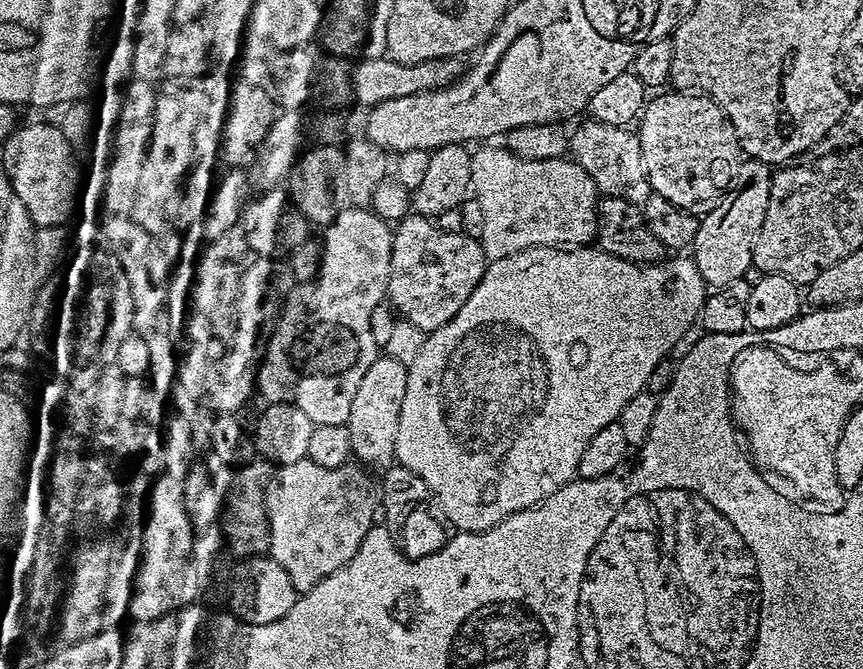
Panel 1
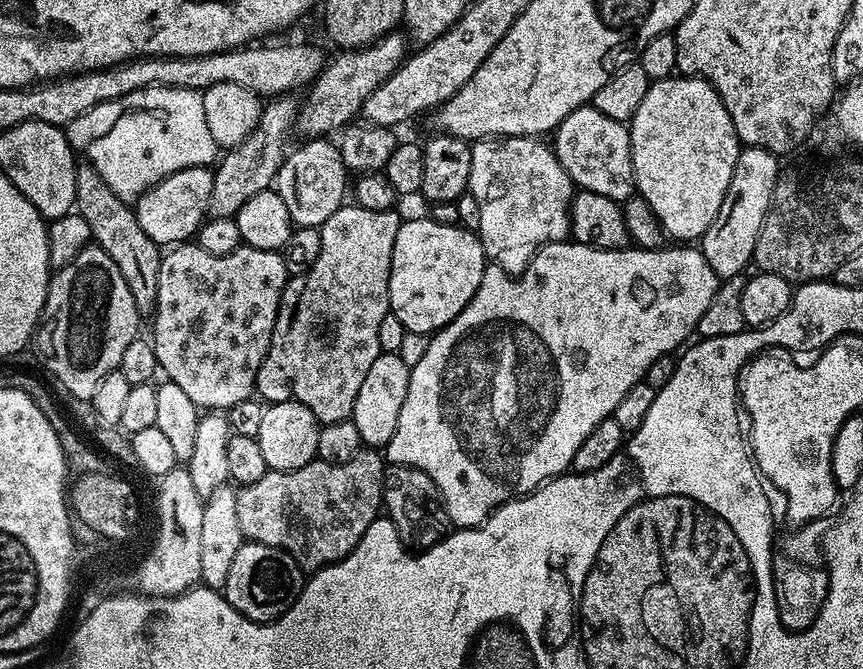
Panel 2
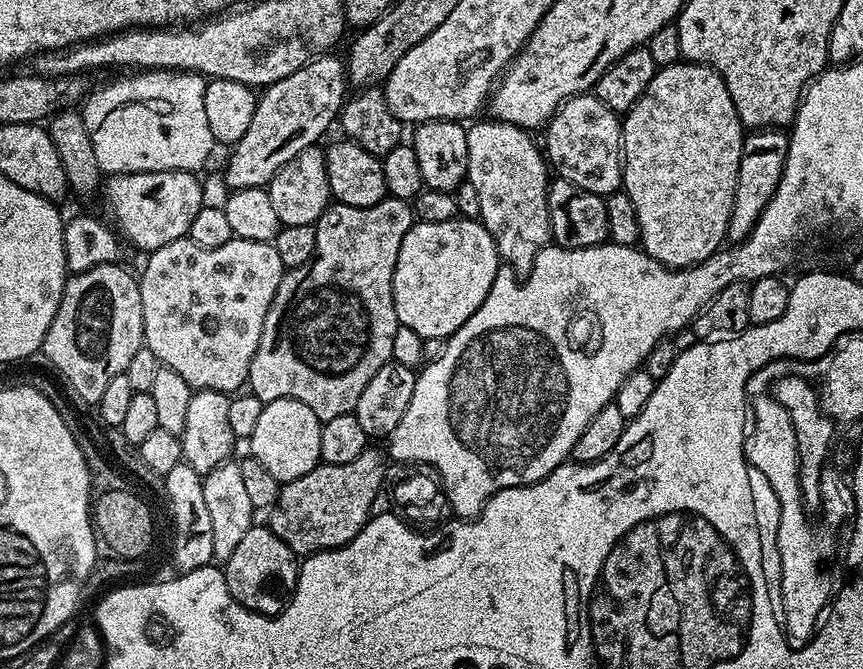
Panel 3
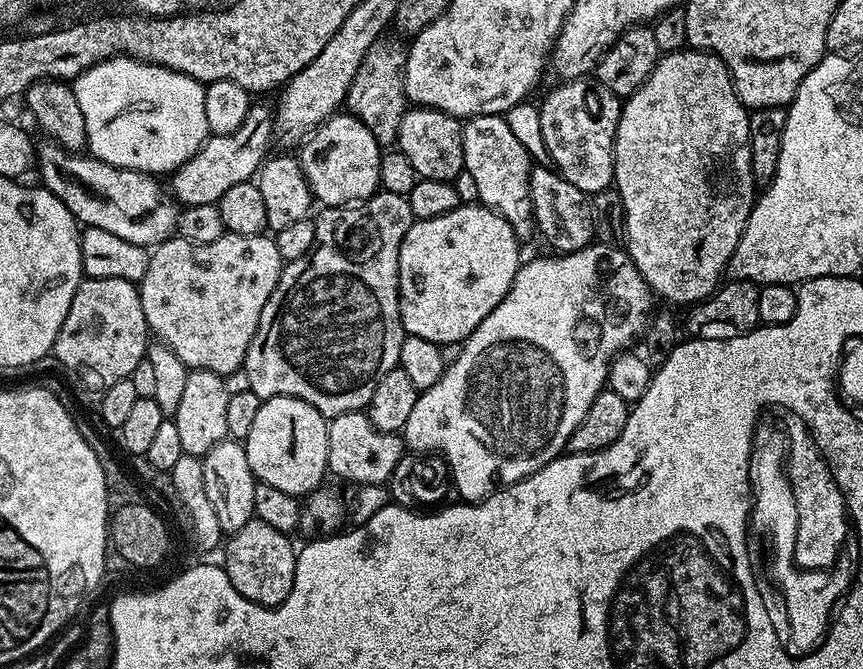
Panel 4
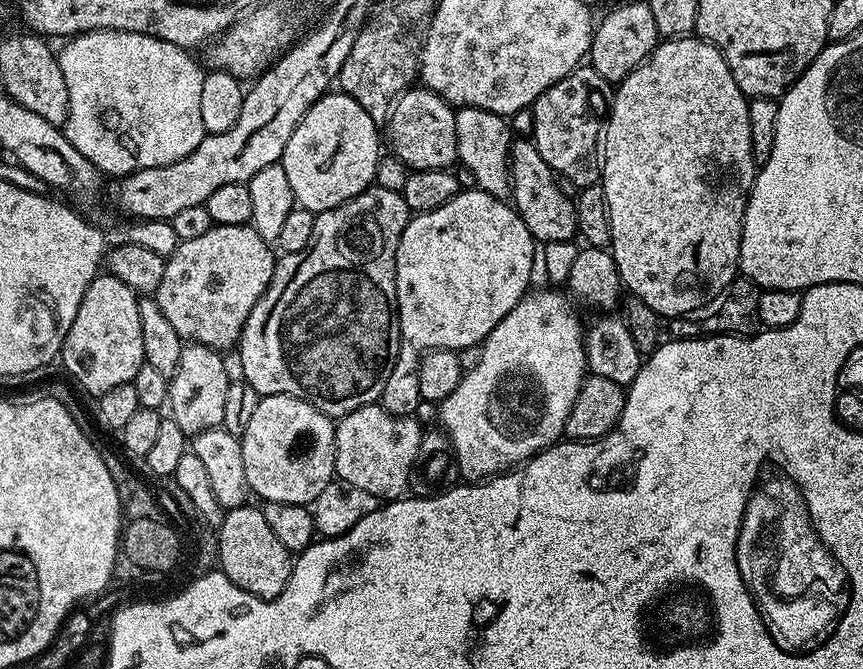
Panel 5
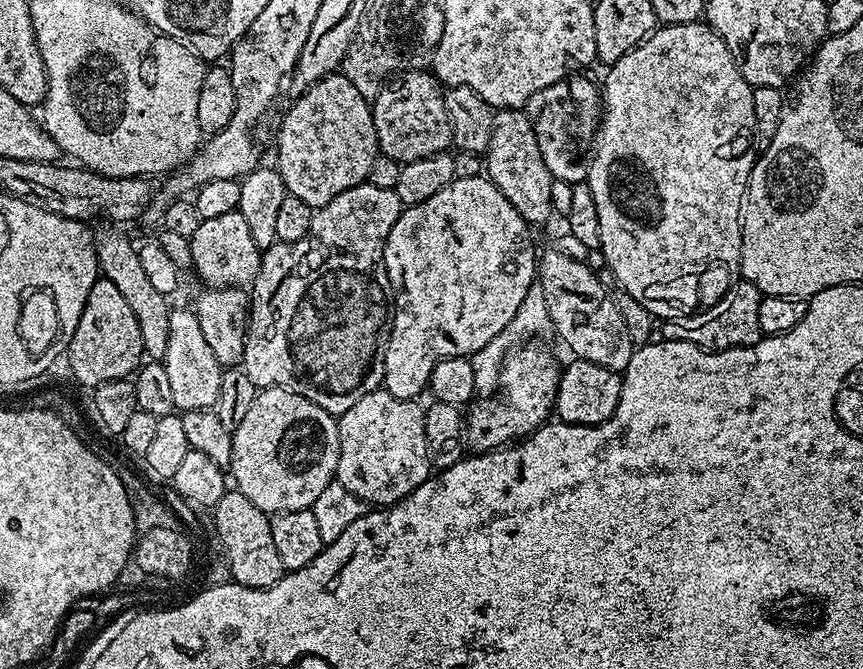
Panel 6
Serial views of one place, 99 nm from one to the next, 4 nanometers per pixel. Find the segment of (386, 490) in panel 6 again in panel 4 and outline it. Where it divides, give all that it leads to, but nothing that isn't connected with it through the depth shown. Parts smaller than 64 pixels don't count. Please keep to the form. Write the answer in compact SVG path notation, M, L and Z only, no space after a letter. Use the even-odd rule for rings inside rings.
M367 411L338 414L328 420L328 472L349 480L352 486L387 485L398 462L406 455L406 445L397 433L383 432L370 422Z

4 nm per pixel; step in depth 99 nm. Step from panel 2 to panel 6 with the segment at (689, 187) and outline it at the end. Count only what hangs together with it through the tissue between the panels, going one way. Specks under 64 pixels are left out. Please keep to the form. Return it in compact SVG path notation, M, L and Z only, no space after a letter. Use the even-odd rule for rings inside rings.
M706 22L694 24L666 24L657 27L652 35L645 38L637 48L630 50L626 58L618 58L607 69L608 77L604 80L604 120L599 121L598 135L594 141L594 151L588 166L587 184L594 194L594 206L598 206L598 226L600 227L599 255L604 255L608 268L619 287L628 292L654 318L661 321L677 320L690 316L693 312L703 312L714 306L732 289L740 276L740 247L742 246L742 209L744 195L748 193L748 179L752 165L756 163L757 149L752 142L754 130L753 87L742 78L726 42Z

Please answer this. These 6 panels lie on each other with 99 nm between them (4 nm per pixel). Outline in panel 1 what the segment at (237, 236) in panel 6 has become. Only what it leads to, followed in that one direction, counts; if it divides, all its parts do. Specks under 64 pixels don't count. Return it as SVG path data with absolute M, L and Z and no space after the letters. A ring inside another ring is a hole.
M249 254L234 262L205 258L193 276L188 268L173 271L168 281L168 313L172 342L176 345L178 387L186 390L201 409L208 411L209 408L212 414L235 414L251 401L257 391L256 374L264 359L264 350L284 309L284 299L293 287L292 269L275 256Z

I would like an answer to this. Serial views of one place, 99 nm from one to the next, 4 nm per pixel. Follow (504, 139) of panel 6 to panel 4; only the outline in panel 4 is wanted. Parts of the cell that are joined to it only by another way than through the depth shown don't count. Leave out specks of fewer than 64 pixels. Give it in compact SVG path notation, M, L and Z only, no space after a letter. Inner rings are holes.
M540 166L533 167L530 174L530 202L532 203L532 223L535 231L540 232L540 236L549 244L549 249L557 253L577 252L588 247L594 240L594 218L592 217L592 206L590 203L589 193L578 190L578 186L570 186L566 178L562 178L559 172L551 167Z

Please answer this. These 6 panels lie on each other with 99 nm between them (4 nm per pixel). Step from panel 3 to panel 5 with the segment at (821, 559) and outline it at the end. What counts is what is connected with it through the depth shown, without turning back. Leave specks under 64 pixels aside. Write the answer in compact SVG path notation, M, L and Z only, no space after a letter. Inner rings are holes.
M761 490L753 491L752 497L746 502L746 510L742 514L742 522L738 530L738 538L736 539L736 565L738 566L738 574L742 578L744 587L753 598L753 601L764 621L768 625L768 633L772 635L772 641L778 645L783 652L811 652L825 638L832 635L832 629L835 628L838 619L838 608L831 604L828 600L811 600L812 596L805 594L795 596L792 599L783 599L777 596L770 583L770 573L774 567L773 549L768 549L768 527L775 525L778 520L778 512L776 514L776 504Z

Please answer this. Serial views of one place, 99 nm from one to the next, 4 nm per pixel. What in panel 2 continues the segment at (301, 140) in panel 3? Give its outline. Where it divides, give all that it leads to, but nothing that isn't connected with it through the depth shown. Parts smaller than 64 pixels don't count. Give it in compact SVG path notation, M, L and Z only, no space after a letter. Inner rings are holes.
M272 98L260 109L258 126L236 148L227 149L219 157L212 173L212 189L208 203L208 216L235 217L236 212L254 198L254 194L267 192L273 187L278 170L289 151L288 131L298 120L298 104L292 98Z

